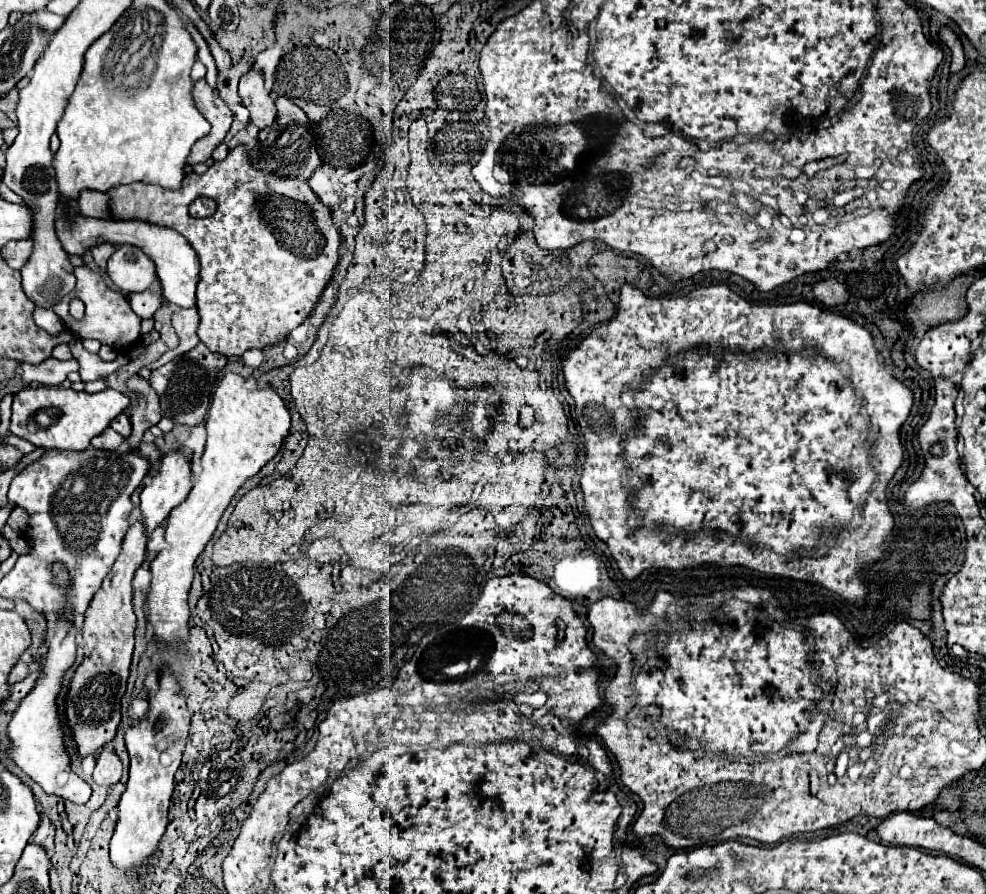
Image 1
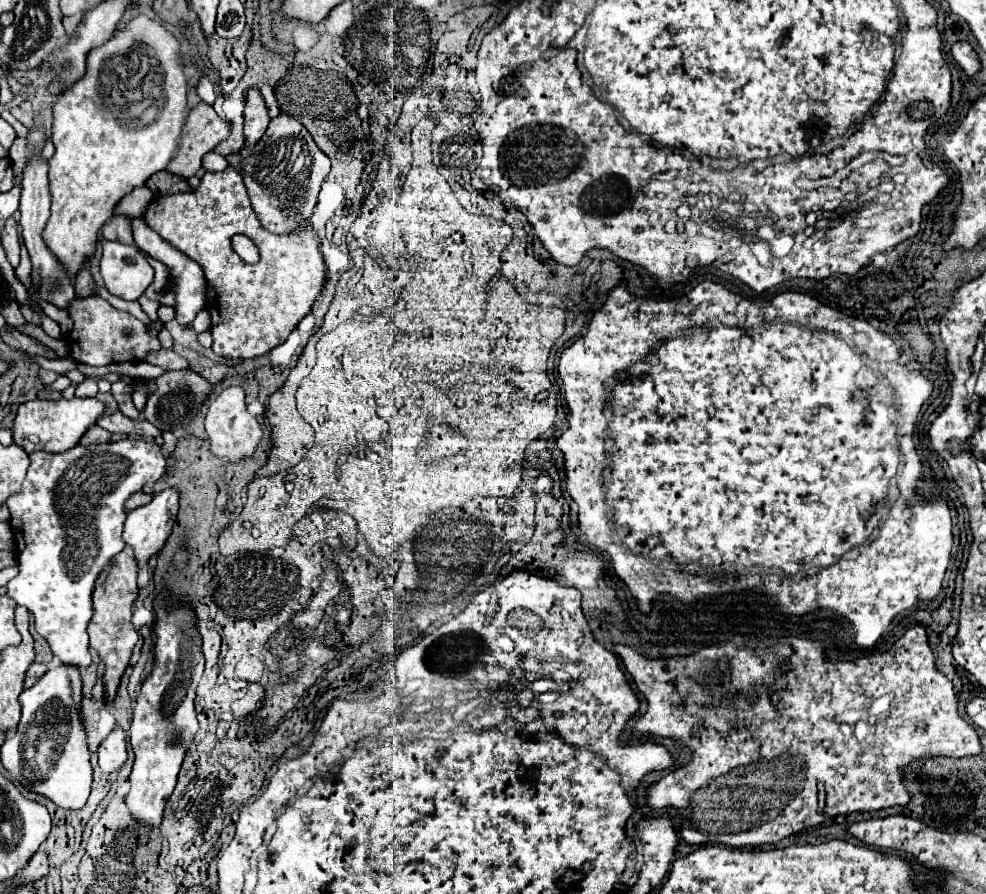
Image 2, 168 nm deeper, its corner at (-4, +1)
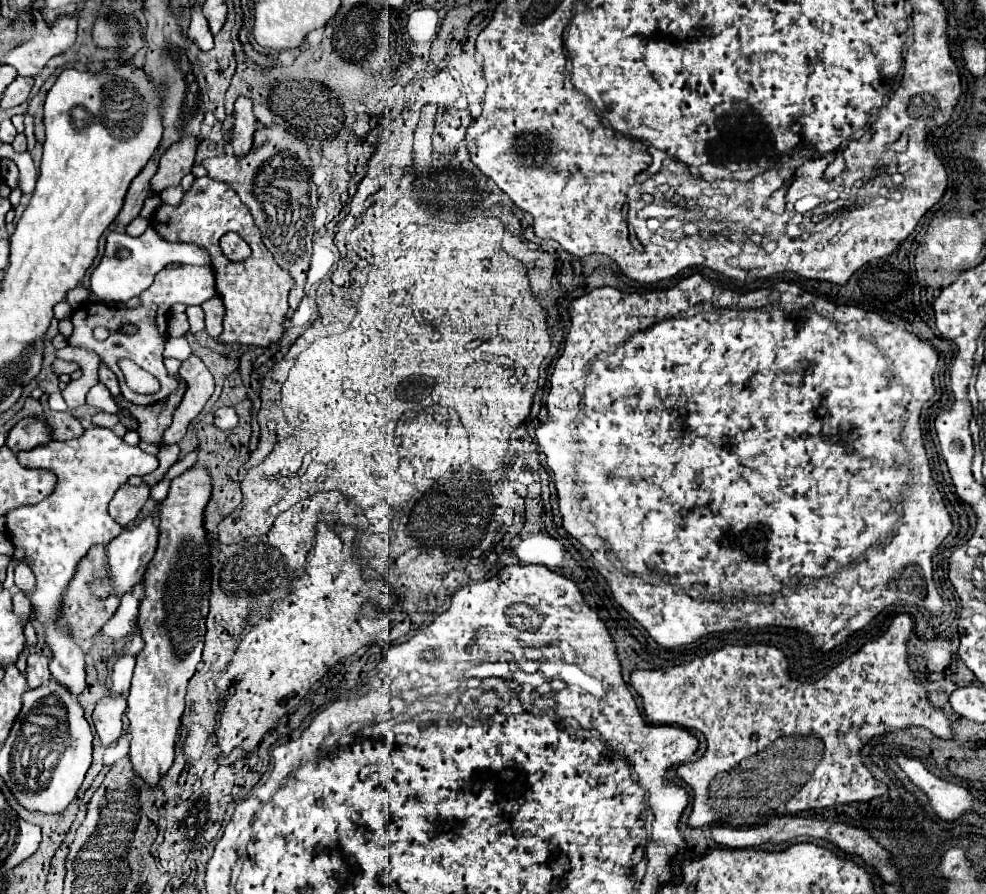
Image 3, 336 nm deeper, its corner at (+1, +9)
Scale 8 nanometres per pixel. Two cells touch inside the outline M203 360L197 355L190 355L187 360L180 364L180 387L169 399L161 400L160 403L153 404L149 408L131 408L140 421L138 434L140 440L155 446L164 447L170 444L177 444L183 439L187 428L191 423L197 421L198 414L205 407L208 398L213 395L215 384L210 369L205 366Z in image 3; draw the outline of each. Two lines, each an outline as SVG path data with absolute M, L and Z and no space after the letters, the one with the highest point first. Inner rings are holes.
M190 355L180 364L180 379L186 383L182 402L177 406L172 424L165 430L163 440L166 445L177 444L183 439L187 428L197 421L198 414L213 395L215 384L210 369L197 355Z
M180 379L180 387L169 399L161 400L149 408L131 408L135 412L132 416L136 416L136 420L140 421L138 434L141 441L155 444L159 448L166 446L163 440L165 430L171 426L174 412L182 402L185 391L186 383Z

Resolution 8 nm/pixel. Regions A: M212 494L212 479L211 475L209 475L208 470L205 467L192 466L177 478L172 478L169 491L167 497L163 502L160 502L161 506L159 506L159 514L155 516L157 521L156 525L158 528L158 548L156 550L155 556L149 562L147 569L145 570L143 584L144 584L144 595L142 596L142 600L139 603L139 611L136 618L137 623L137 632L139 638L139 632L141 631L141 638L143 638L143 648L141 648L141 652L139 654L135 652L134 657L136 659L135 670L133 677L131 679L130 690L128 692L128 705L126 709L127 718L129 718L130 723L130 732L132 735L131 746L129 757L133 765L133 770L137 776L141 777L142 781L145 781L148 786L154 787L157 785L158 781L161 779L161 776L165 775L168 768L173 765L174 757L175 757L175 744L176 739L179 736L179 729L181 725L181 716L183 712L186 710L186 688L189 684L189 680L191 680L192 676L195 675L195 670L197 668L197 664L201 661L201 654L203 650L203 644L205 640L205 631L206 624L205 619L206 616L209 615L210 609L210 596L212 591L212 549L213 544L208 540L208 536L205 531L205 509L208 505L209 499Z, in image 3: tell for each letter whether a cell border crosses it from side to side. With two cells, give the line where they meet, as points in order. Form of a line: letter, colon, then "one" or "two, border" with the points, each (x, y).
A: one

